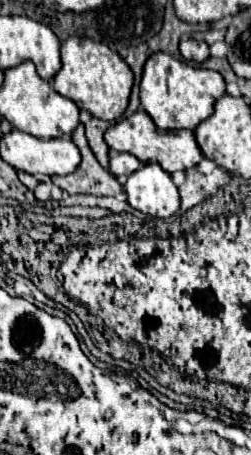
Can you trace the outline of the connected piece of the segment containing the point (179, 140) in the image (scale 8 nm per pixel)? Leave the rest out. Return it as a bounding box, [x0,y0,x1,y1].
[105,110,203,174]

